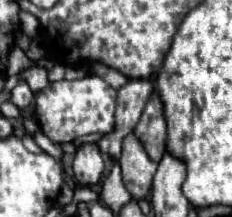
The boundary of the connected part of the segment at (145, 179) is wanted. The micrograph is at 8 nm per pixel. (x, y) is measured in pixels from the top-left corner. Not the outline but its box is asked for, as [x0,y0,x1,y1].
[120,133,156,201]

